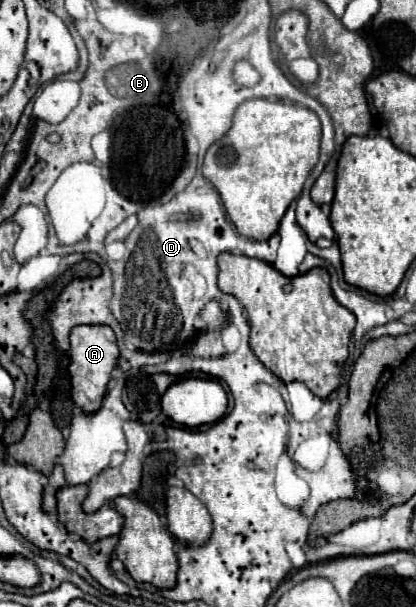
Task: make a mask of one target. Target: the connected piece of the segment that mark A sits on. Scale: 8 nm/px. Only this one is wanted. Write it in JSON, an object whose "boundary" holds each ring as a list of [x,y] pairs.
{"boundary":[[[75,326],[71,330],[71,398],[85,412],[97,412],[103,404],[107,382],[117,366],[119,350],[115,334],[109,326]]]}

